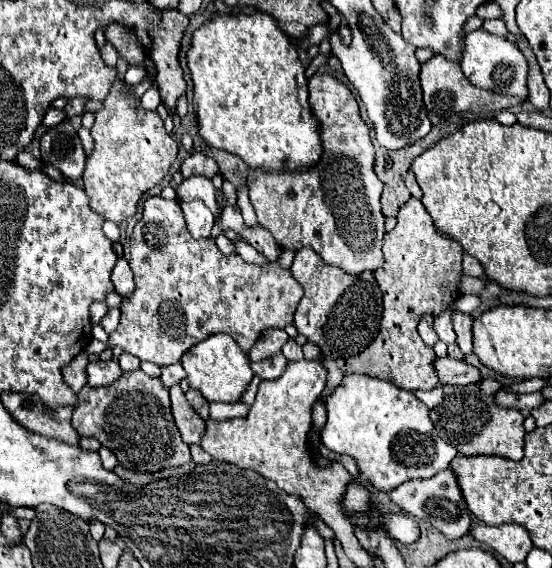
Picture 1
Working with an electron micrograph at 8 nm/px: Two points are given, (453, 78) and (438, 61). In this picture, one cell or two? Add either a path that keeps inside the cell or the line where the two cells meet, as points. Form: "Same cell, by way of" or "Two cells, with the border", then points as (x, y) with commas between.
Same cell, by way of (449, 80)

